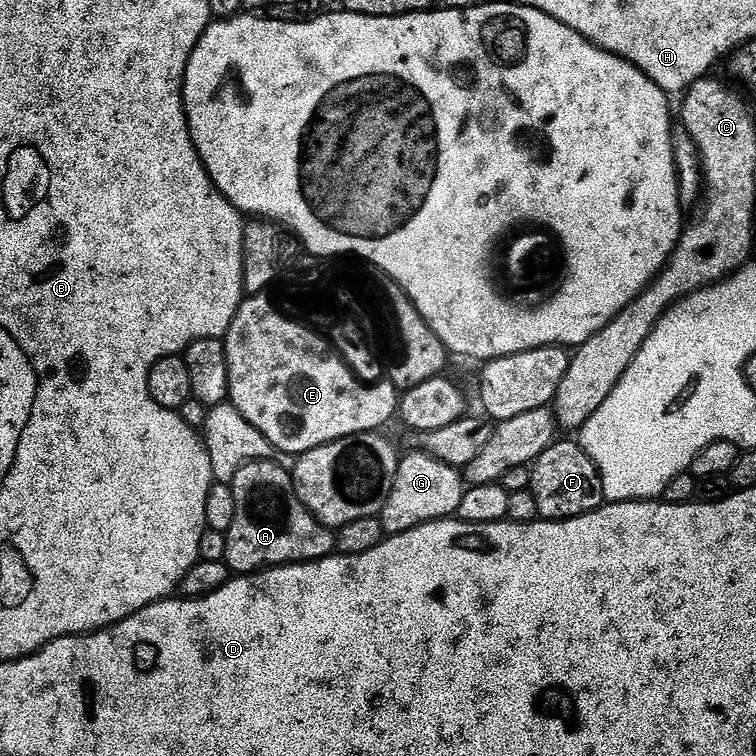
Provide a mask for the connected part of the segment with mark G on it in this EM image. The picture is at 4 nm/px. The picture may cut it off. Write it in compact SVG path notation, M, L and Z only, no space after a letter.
M423 450L415 451L409 456L401 455L398 474L394 478L394 490L390 490L390 498L379 514L388 536L409 532L435 520L455 517L458 506L462 506L466 480L461 469L452 468Z

